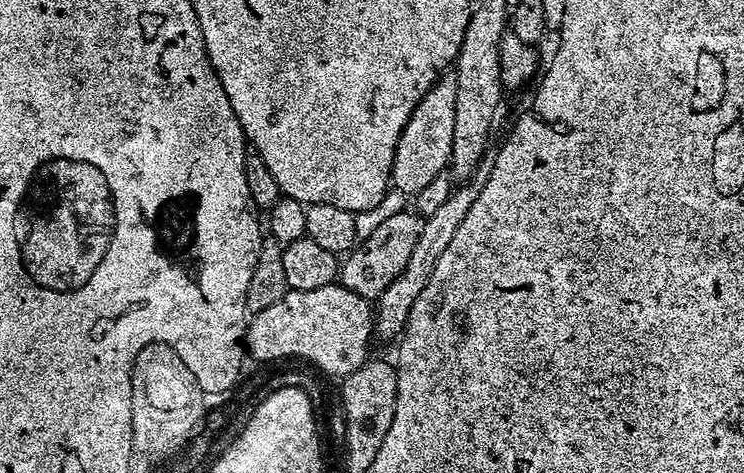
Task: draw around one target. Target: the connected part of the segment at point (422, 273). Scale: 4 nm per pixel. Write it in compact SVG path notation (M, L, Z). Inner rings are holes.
M483 156L474 170L474 174L468 180L457 183L453 187L446 202L434 214L423 217L424 225L422 234L418 234L418 242L414 246L414 254L410 254L410 262L406 262L406 270L386 286L386 290L380 295L378 303L374 308L374 332L377 337L384 340L395 341L404 335L404 327L410 318L410 310L422 294L422 286L430 282L430 274L434 274L434 266L438 258L442 258L442 253L446 251L446 246L454 239L454 234L458 231L458 226L466 219L466 213L470 211L470 206L474 206L474 201L478 199L478 194L482 194L482 186L486 186L486 178L490 178L492 169L492 156Z

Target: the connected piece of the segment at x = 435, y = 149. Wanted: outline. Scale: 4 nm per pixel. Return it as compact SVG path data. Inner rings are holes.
M452 74L444 75L437 79L434 86L430 86L422 102L414 106L414 114L410 114L410 122L406 122L398 138L398 146L394 150L390 184L393 189L403 192L408 198L425 189L434 178L442 174L449 167L452 158L456 78Z

